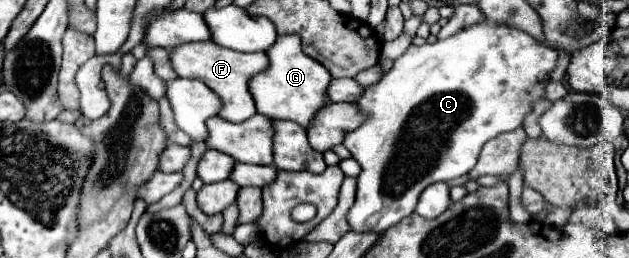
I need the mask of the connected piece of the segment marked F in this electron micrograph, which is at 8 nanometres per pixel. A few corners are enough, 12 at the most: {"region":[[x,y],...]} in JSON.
{"region":[[213,41],[173,47],[177,75],[201,79],[223,103],[219,117],[257,113],[247,81],[269,65]]}

